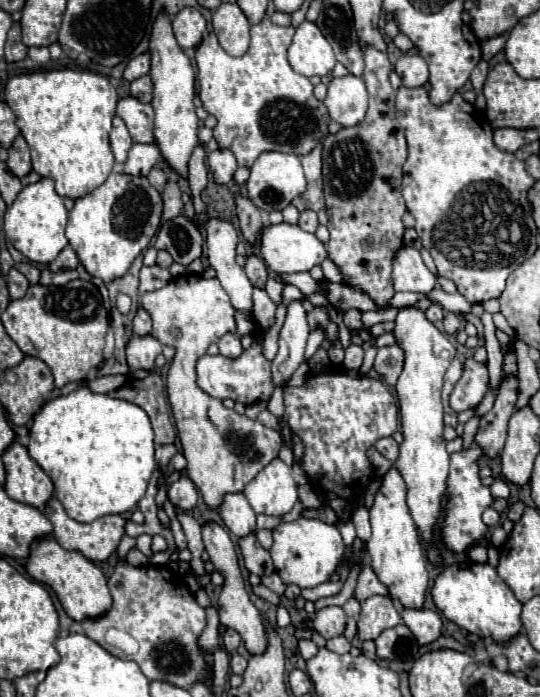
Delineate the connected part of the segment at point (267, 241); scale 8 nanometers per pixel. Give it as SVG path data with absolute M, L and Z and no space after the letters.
M266 224L260 236L260 258L276 274L308 272L326 258L324 244L292 224Z

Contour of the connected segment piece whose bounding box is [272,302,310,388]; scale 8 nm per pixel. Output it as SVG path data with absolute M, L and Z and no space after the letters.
M290 302L286 322L280 330L280 348L276 358L272 360L274 386L284 388L290 376L296 372L296 368L306 360L304 348L306 348L308 332L310 328L306 320L306 310L302 308L300 302Z

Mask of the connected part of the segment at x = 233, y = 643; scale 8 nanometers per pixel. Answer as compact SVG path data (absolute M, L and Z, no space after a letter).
M228 628L226 634L222 636L222 642L224 642L224 650L230 654L230 652L234 652L238 648L238 644L242 642L242 638L240 638L240 634L236 630Z

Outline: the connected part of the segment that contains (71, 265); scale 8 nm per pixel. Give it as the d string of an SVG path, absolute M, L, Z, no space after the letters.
M66 246L58 256L56 256L56 260L52 260L50 264L48 264L48 268L52 270L52 272L58 272L58 270L76 270L78 268L78 256L76 256L76 252L74 252L74 248L72 246Z

